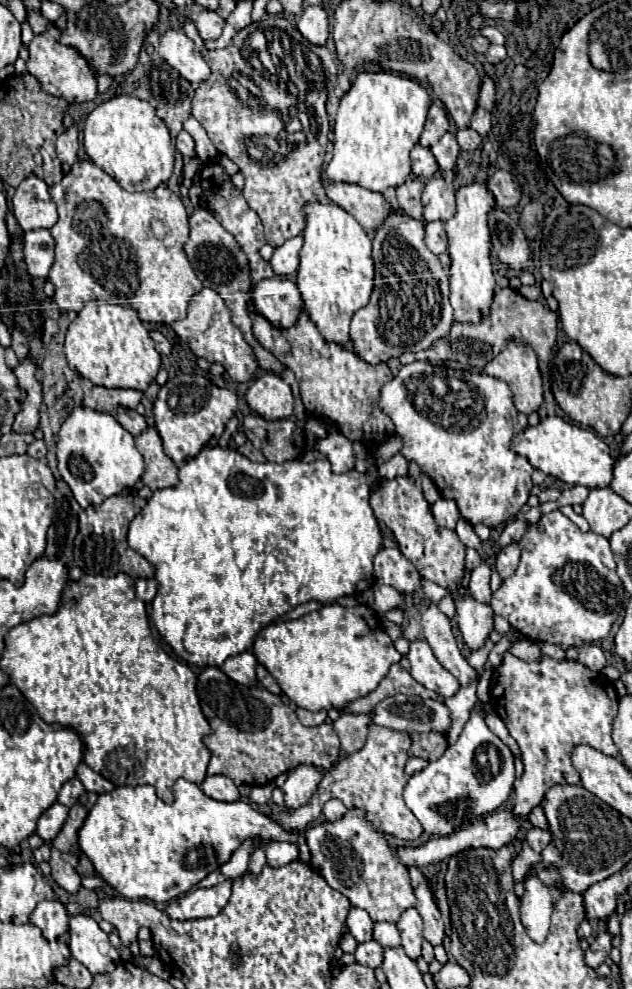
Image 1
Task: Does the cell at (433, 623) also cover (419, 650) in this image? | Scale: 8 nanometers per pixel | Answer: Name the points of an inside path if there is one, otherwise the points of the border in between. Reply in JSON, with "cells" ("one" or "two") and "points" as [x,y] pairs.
{"cells":"two","points":[[423,639],[426,639],[430,648],[432,648],[432,652],[434,652],[438,662],[458,679],[461,686]]}

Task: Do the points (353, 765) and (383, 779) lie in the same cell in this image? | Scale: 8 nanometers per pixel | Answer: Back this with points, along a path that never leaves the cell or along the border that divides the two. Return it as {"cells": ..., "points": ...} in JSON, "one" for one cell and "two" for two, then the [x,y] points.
{"cells":"one","points":[[353,766]]}

